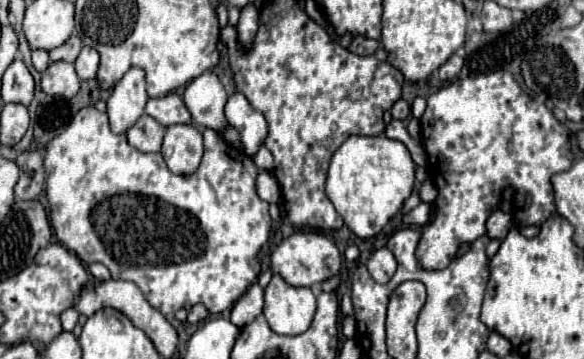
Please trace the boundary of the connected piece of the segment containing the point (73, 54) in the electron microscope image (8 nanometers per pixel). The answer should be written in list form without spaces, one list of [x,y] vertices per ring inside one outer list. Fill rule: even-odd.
[[[72,35],[64,45],[48,51],[50,55],[50,61],[68,61],[68,63],[74,63],[78,53],[82,49],[82,41],[78,39],[78,35]]]

